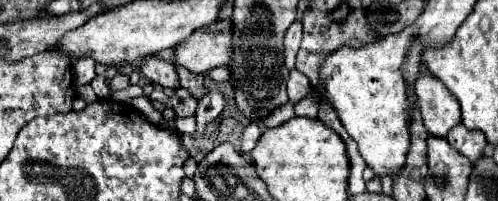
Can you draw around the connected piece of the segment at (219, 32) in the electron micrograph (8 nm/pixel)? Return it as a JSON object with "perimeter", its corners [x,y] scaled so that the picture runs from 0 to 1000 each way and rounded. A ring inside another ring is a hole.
{"perimeter":[[[438,100],[418,139],[394,149],[353,229],[353,318],[382,358],[418,358],[466,299],[466,100]]]}

